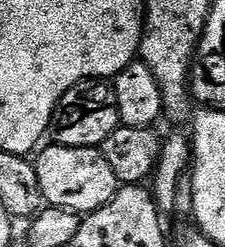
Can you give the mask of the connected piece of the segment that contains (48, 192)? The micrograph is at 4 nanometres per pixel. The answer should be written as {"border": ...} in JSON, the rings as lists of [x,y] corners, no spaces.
{"border":[[[42,146],[35,155],[41,197],[48,206],[88,213],[97,211],[117,196],[119,184],[115,172],[111,165],[107,165],[107,157],[103,157],[98,148],[48,146]]]}

